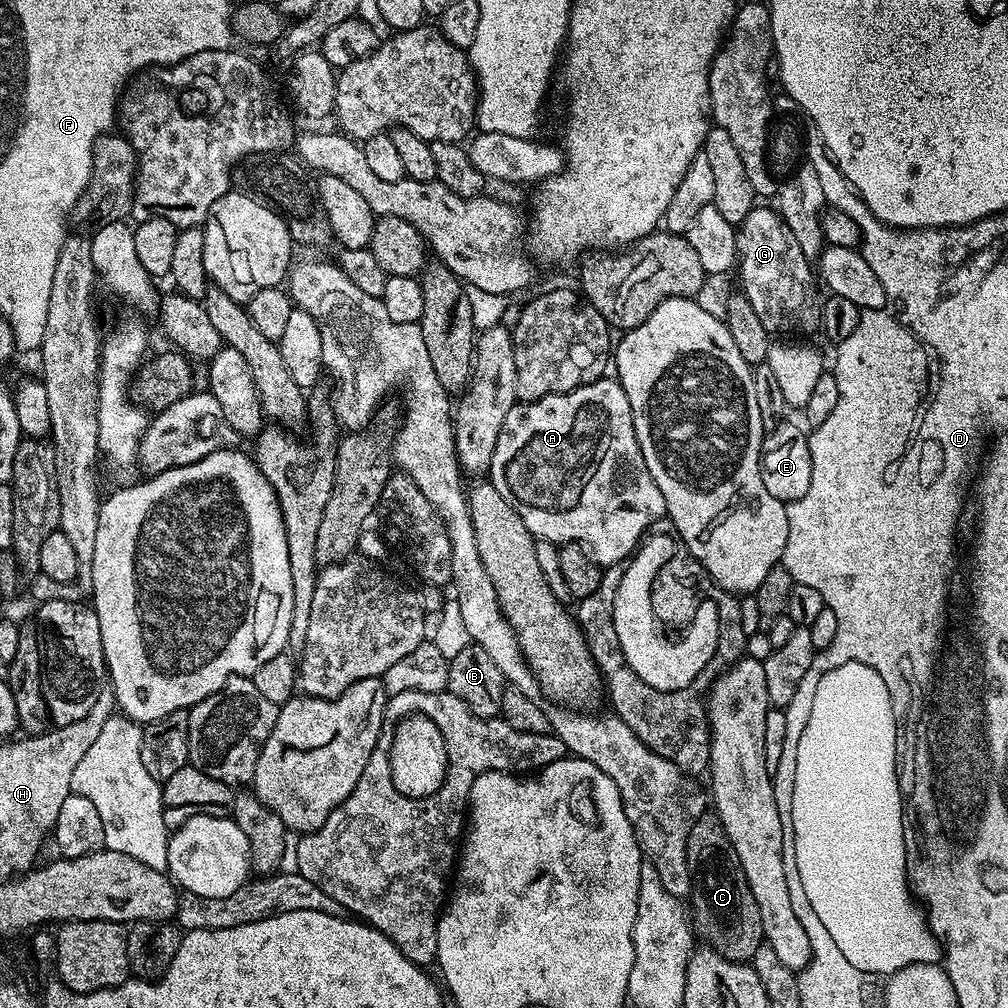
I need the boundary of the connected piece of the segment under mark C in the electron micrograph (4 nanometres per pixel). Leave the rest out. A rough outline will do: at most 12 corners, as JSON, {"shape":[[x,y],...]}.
{"shape":[[715,811],[690,826],[695,935],[739,964],[762,914]]}

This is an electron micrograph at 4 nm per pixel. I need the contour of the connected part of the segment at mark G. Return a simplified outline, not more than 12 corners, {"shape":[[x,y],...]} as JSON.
{"shape":[[775,207],[736,230],[742,294],[770,334],[821,331],[813,265]]}

